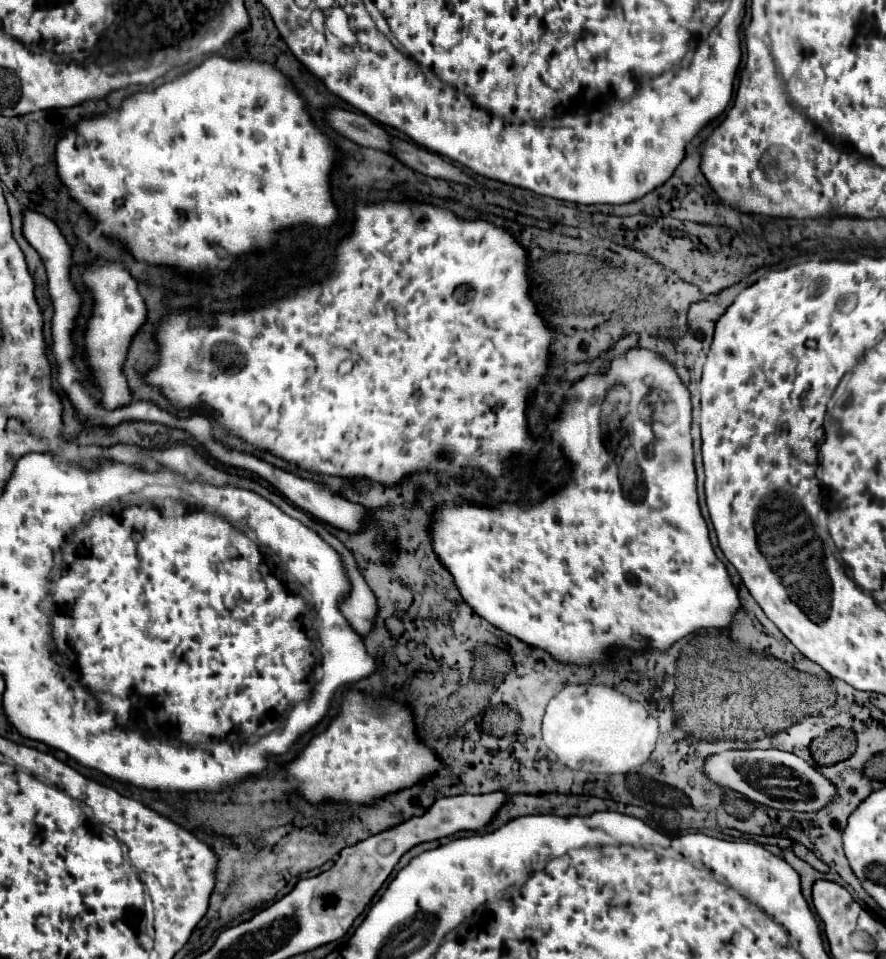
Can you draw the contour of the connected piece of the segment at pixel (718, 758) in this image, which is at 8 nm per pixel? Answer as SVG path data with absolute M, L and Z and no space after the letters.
M730 750L722 754L712 754L704 762L706 776L720 784L746 796L756 804L764 804L780 810L794 812L818 812L824 804L838 798L836 786L822 776L814 766L806 764L800 756L782 750Z

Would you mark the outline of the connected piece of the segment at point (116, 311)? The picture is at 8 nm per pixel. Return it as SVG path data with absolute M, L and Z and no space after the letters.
M94 262L90 268L84 270L82 278L94 296L94 310L86 328L86 360L94 368L96 382L102 390L104 408L112 410L132 400L126 376L122 374L122 366L126 362L126 354L134 334L146 322L148 308L138 292L136 280L124 270L122 264Z

